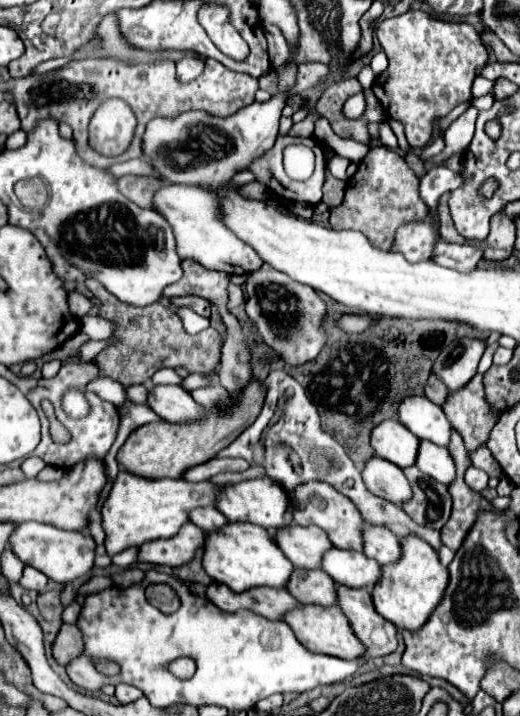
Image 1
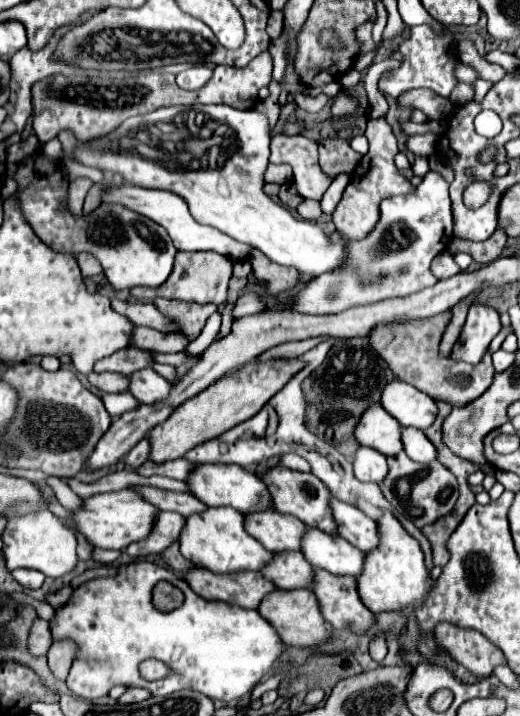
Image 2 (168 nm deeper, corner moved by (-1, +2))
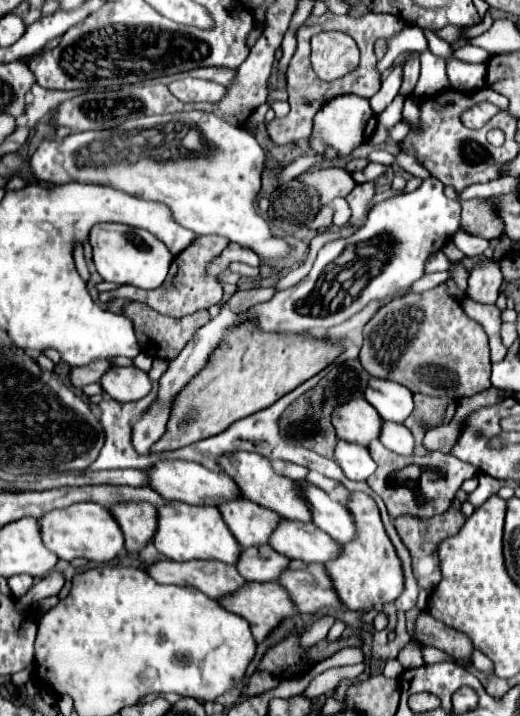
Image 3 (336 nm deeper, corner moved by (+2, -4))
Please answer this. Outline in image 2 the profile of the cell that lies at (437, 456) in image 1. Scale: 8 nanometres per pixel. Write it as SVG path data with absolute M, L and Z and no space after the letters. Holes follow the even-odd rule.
M402 426L402 442L404 442L404 452L414 462L430 462L436 458L436 450L422 430Z

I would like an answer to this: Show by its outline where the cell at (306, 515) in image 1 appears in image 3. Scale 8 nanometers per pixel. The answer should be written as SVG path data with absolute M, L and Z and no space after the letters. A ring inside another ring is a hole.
M235 452L233 456L225 456L225 460L221 460L221 468L229 476L233 476L233 480L237 480L237 486L241 488L243 498L247 498L247 500L251 500L263 508L273 510L287 520L311 522L311 510L309 510L303 488L295 480L275 474L271 468L271 462L265 456L251 454L251 452Z

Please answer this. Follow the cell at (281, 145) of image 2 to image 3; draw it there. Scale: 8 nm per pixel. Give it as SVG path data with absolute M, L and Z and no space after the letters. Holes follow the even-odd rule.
M321 168L303 172L297 176L297 180L317 192L321 206L329 204L337 196L347 196L355 188L353 176L343 168Z

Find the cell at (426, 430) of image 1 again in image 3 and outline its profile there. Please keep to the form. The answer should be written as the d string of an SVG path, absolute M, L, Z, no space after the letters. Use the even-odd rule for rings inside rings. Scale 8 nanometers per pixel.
M371 378L365 388L365 400L379 412L383 420L403 424L415 410L413 392L403 384Z

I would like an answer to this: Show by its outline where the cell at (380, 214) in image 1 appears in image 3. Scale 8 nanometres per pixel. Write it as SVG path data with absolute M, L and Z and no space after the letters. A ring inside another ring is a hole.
M365 182L365 184L357 184L349 196L345 198L349 202L349 208L353 212L351 220L349 220L349 228L361 228L367 220L367 210L369 210L369 202L375 196L375 182Z

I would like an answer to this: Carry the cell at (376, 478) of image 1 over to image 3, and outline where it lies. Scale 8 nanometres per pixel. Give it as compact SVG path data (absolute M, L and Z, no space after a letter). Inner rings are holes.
M343 440L337 442L335 460L349 480L367 480L377 470L367 448L361 448L359 444L345 444Z

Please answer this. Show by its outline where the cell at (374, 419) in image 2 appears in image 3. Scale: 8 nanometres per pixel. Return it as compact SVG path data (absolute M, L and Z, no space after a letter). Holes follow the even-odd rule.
M349 400L349 404L333 412L333 424L339 440L369 446L373 440L379 440L383 420L367 400Z

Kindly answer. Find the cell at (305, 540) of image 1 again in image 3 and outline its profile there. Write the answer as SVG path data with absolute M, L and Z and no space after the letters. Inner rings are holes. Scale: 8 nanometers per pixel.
M247 498L225 504L225 508L221 508L221 514L225 516L225 524L229 524L229 530L233 536L237 536L237 542L243 548L259 548L269 544L271 534L281 522L281 516L277 512L261 508Z

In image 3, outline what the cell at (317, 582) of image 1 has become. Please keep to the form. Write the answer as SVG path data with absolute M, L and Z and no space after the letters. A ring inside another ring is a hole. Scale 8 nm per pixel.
M247 548L237 570L249 582L277 582L289 568L289 562L287 556L281 556L273 548Z

